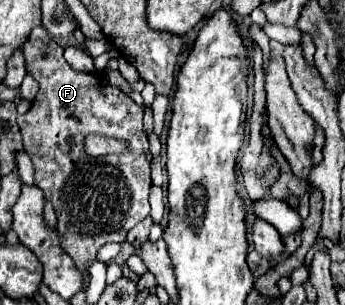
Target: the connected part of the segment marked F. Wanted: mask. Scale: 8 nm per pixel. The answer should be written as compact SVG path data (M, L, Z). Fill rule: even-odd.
M37 25L37 27L31 31L31 35L27 37L27 41L25 41L23 47L21 47L21 53L25 55L27 73L33 75L33 79L39 83L39 93L37 93L37 97L33 99L31 109L29 109L23 117L17 117L17 125L19 125L19 129L21 129L21 137L23 137L23 147L25 147L25 151L29 153L29 157L31 157L31 161L33 161L33 167L35 167L35 183L43 189L43 193L45 193L45 201L51 201L51 203L53 203L53 209L55 209L55 213L57 213L57 221L59 221L59 223L57 223L57 233L59 233L61 247L63 247L63 251L65 251L67 255L71 255L71 259L75 261L77 269L81 269L81 273L87 275L87 281L89 281L89 267L91 267L93 261L97 261L97 253L99 253L99 249L101 249L105 243L111 243L111 241L115 241L115 243L123 243L125 237L127 237L127 233L129 233L129 229L131 229L133 225L137 225L139 221L143 221L143 219L149 215L151 159L153 159L153 157L151 157L151 153L149 153L147 135L145 135L143 125L141 125L145 107L143 107L143 105L137 105L137 103L135 103L129 95L125 95L121 89L111 87L111 85L103 85L103 79L101 79L97 73L79 73L79 71L73 71L73 69L69 67L69 63L63 59L63 47L59 47L59 43L53 41L53 39L45 33L45 29L43 29L41 25ZM87 135L103 135L103 137L125 139L125 141L129 141L131 151L129 151L129 155L115 157L115 159L91 159L91 157L85 153L85 137L87 137Z

